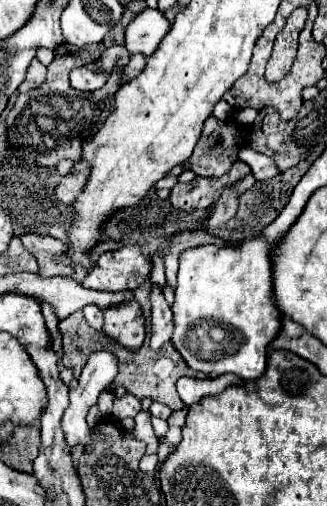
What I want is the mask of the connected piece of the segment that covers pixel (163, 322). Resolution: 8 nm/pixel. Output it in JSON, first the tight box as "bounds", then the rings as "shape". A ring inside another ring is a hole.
{"bounds":[149,283,173,351],"shape":[[[157,283],[151,285],[149,301],[151,301],[151,313],[153,313],[154,321],[151,322],[150,347],[159,351],[163,347],[163,343],[167,343],[171,339],[173,313],[171,313],[171,307],[167,305],[167,301],[163,297],[163,287]]]}

